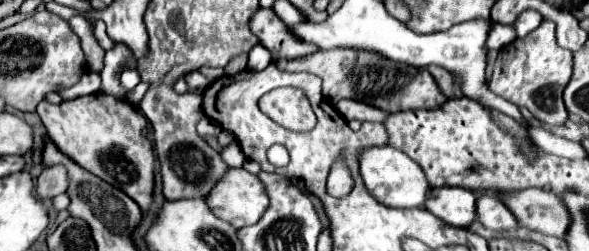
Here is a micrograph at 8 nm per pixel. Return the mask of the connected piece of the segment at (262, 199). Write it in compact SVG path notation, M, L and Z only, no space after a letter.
M246 169L226 171L226 179L206 195L206 205L214 215L240 229L254 225L268 207L266 189L260 179Z

